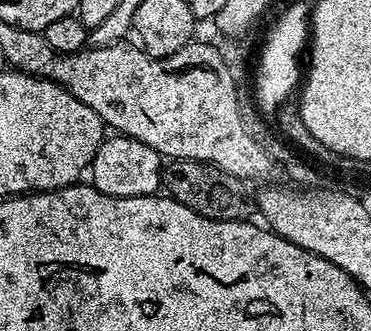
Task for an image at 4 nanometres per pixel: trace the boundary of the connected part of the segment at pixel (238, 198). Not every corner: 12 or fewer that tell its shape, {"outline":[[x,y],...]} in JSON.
{"outline":[[169,161],[167,197],[214,220],[251,222],[245,179],[209,162]]}

